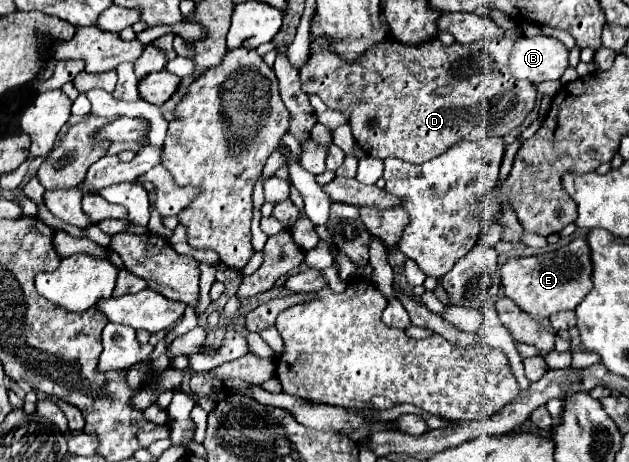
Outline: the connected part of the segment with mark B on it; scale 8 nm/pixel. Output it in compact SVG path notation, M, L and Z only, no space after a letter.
M538 34L538 36L520 36L510 52L508 70L518 80L528 80L540 84L544 80L560 80L568 68L568 50L556 38Z

